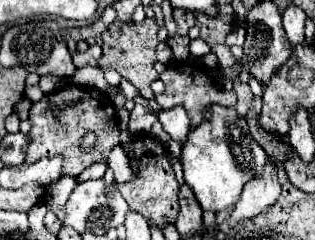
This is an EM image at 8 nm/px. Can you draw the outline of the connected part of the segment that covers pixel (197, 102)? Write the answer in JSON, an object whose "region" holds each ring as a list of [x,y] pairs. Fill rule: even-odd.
{"region":[[[170,64],[162,74],[160,74],[160,80],[164,82],[166,90],[158,96],[154,96],[154,100],[158,102],[158,106],[162,110],[168,110],[168,108],[174,108],[174,106],[182,106],[190,118],[190,126],[196,128],[206,110],[212,106],[212,104],[220,104],[220,106],[228,106],[228,108],[234,108],[236,106],[236,92],[234,90],[224,90],[224,88],[218,88],[218,82],[214,76],[210,76],[202,66],[194,68],[192,64]]]}

